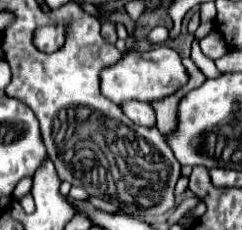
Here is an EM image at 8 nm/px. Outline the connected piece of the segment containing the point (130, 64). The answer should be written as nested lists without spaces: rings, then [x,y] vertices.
[[[159,45],[145,53],[135,53],[135,51],[123,53],[123,59],[117,65],[101,73],[101,93],[117,105],[123,105],[127,101],[153,103],[179,91],[183,85],[187,85],[187,81],[189,73],[181,63],[179,53],[167,45]]]

